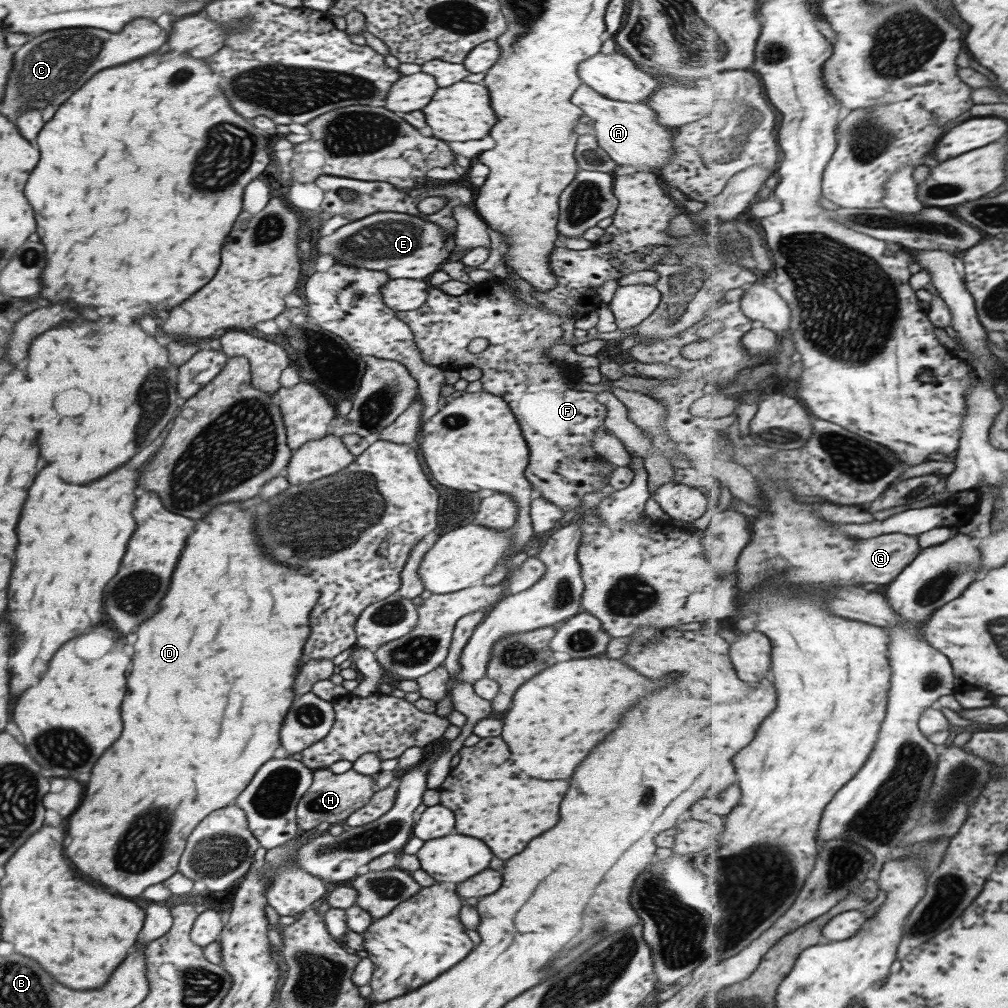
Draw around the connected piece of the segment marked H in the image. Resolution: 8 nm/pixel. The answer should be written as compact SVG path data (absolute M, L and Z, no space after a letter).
M328 768L312 771L311 785L296 804L295 818L299 832L315 828L320 822L331 826L345 820L349 814L367 804L369 797L375 793L371 789L373 780L372 776L359 774L352 768L341 774L331 773Z

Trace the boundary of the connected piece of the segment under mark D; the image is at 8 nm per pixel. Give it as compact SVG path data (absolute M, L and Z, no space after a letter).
M221 504L215 506L203 520L197 522L195 532L187 538L187 544L177 560L177 566L171 576L171 584L167 594L161 600L159 614L149 618L145 624L137 628L137 640L133 644L133 658L131 658L131 672L127 676L127 690L121 704L121 720L123 732L107 752L99 756L95 766L89 772L89 780L85 784L83 800L79 802L77 810L67 820L67 844L63 854L69 858L73 868L89 880L97 882L105 888L105 892L119 894L119 896L139 896L147 886L160 884L177 872L177 860L185 848L185 840L195 824L207 816L209 812L233 804L234 798L249 784L258 768L271 759L275 748L279 746L279 724L281 718L291 707L295 699L293 681L299 668L297 663L301 658L305 639L309 635L309 614L317 601L317 576L309 576L303 568L283 568L281 564L271 564L263 552L255 544L255 536L251 532L251 516L239 510L237 504Z

